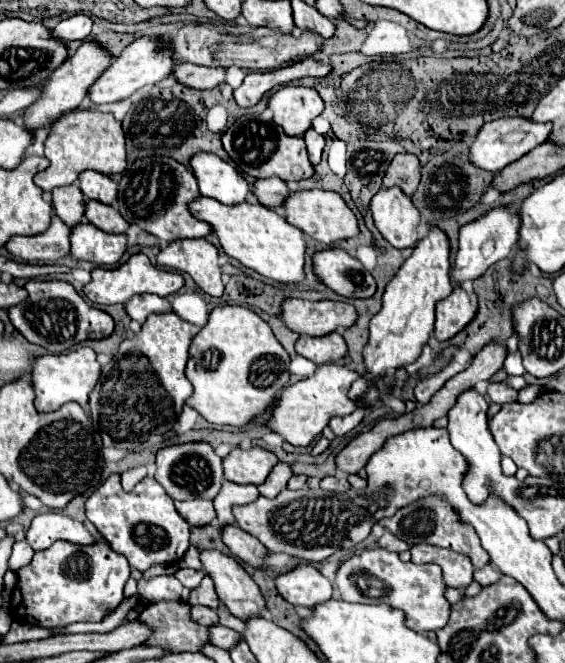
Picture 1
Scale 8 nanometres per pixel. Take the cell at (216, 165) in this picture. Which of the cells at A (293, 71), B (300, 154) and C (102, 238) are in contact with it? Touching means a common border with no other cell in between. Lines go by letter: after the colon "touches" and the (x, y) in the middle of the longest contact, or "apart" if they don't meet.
A: apart
B: touches (242, 174)
C: apart

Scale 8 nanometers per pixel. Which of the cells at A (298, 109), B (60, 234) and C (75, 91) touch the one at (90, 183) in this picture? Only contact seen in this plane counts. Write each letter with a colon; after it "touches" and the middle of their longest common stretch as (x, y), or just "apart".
A: apart
B: apart
C: apart

